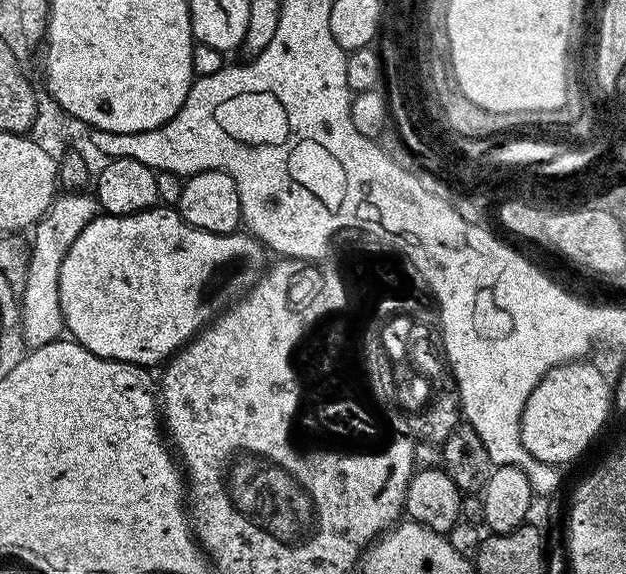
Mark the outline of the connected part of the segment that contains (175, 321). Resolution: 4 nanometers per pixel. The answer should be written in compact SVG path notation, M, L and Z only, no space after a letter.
M152 208L142 210L139 214L92 217L85 232L81 232L81 236L77 236L77 240L73 240L73 248L69 248L69 252L61 264L59 287L61 288L61 312L66 333L89 352L102 358L112 358L114 362L128 362L144 368L155 368L158 362L166 363L172 354L178 352L182 346L186 346L204 326L214 322L224 310L238 302L263 277L265 273L263 254L265 255L263 243L258 238L252 238L250 233L214 234L198 230L190 226L175 208Z

